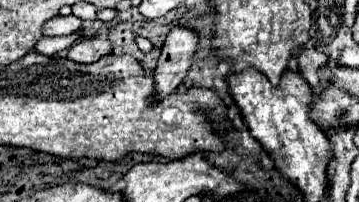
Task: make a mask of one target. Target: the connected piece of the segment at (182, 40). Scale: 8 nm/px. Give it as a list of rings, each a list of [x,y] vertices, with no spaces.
[[[180,25],[170,29],[154,71],[156,97],[166,97],[168,93],[176,91],[176,87],[184,81],[198,43],[200,35],[194,29]]]

